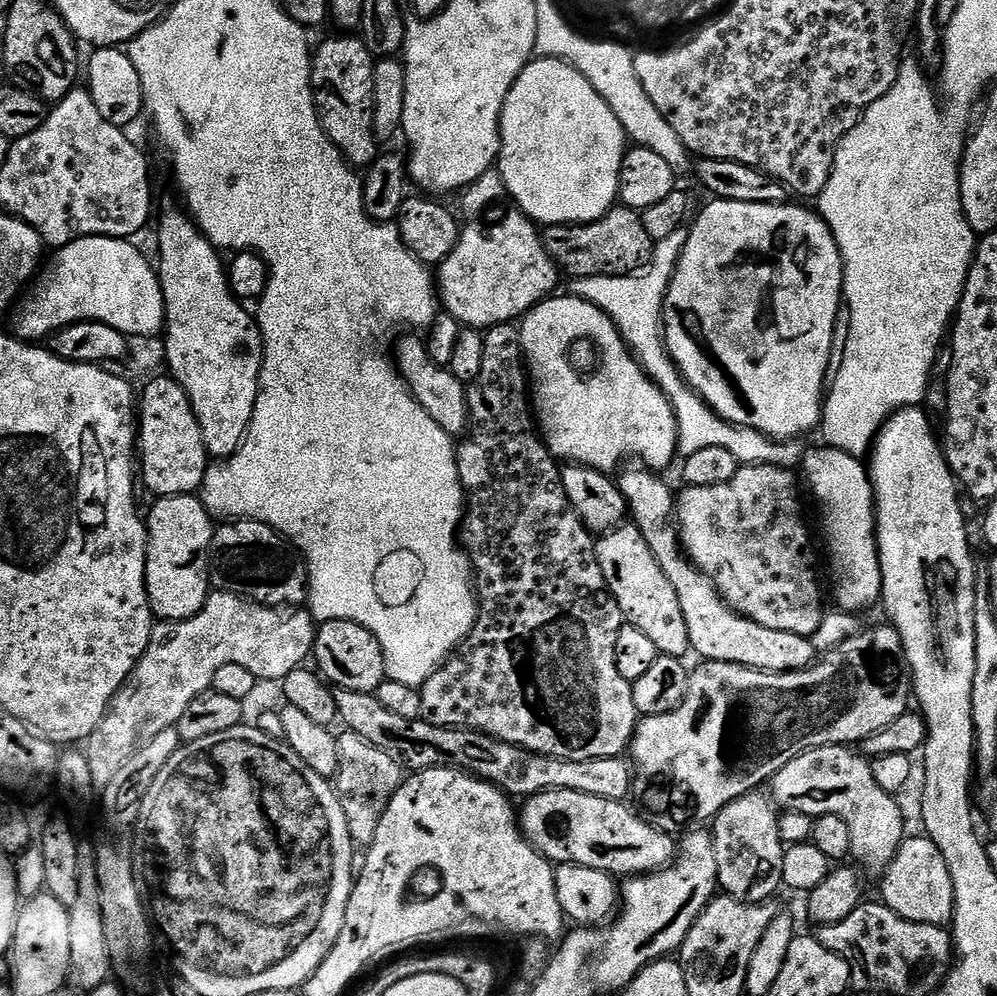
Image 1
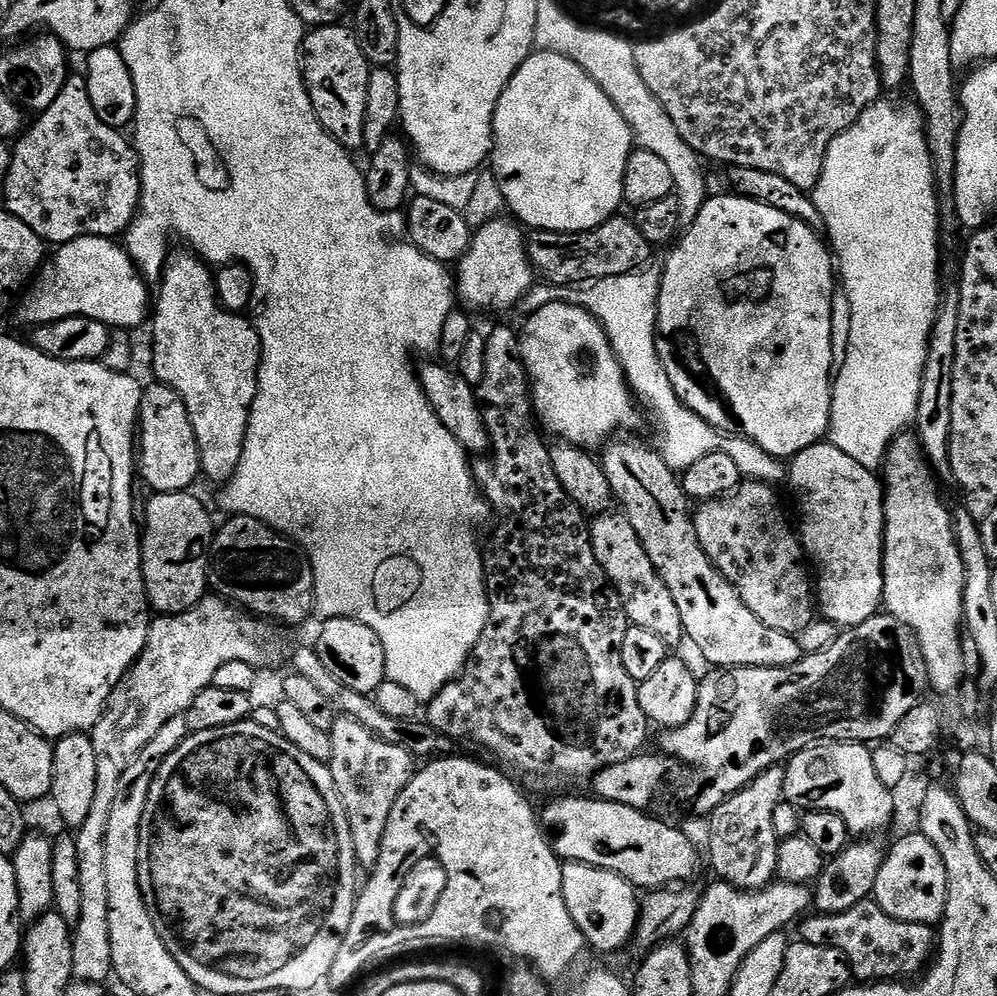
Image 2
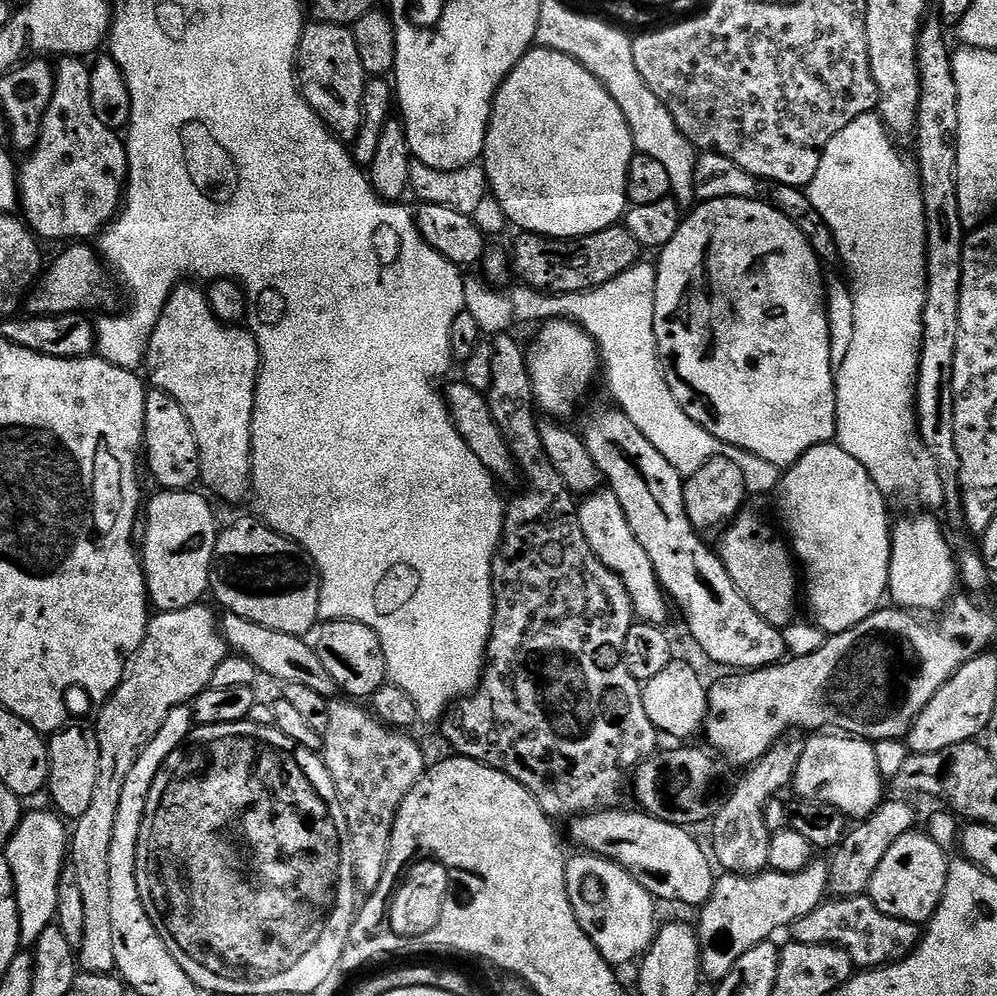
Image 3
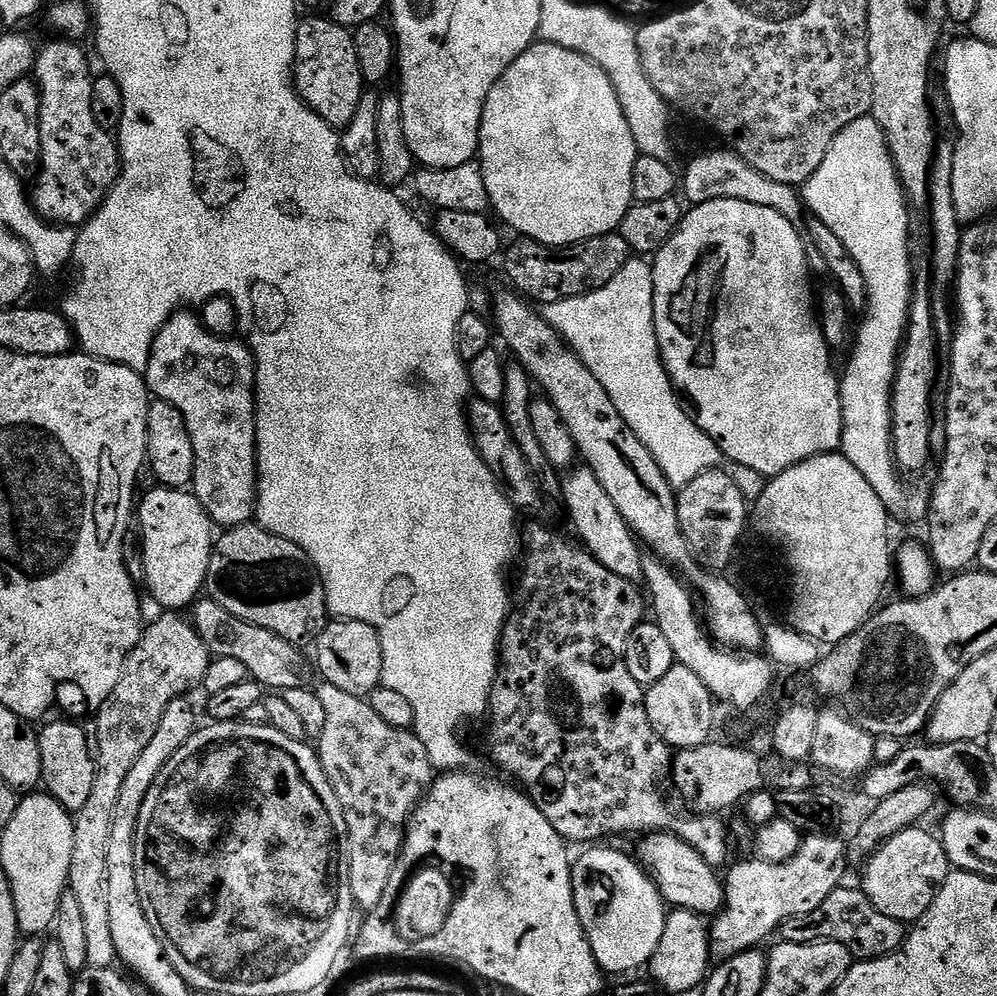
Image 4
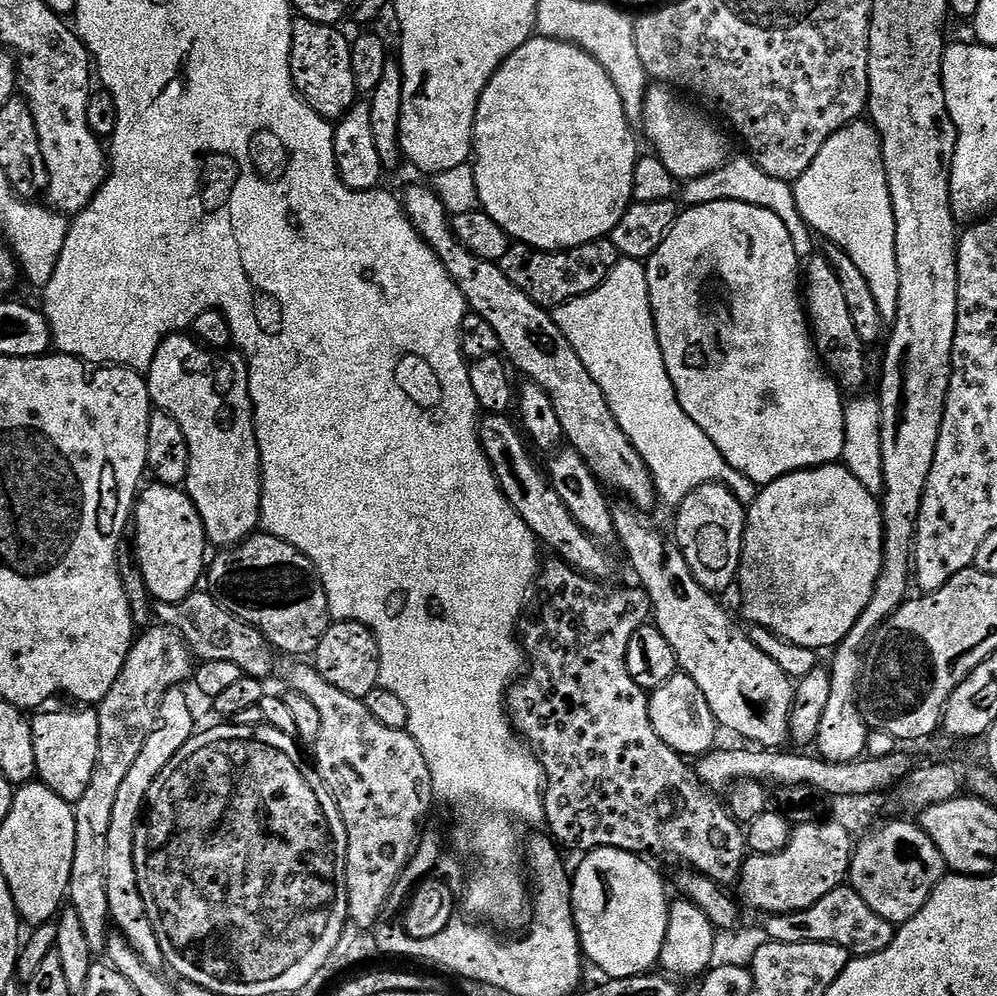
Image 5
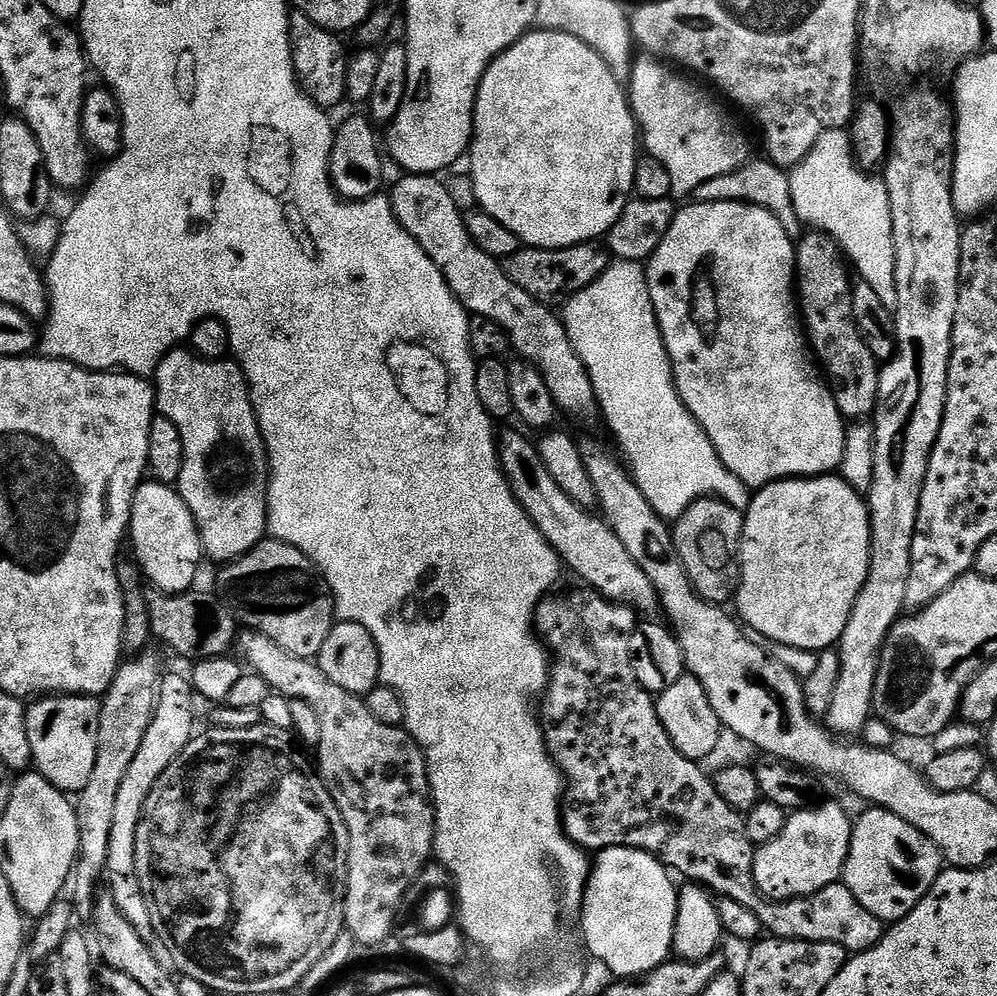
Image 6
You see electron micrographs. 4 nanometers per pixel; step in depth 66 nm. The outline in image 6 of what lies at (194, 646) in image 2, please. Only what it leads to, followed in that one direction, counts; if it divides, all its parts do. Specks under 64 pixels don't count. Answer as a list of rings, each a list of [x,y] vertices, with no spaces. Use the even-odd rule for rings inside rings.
[[[149,654],[137,655],[134,660],[121,663],[114,682],[102,697],[100,705],[100,729],[98,730],[98,758],[94,758],[94,771],[90,782],[75,797],[74,807],[78,818],[78,838],[80,855],[76,857],[76,867],[70,881],[70,900],[75,907],[75,915],[84,922],[91,921],[92,908],[96,905],[98,889],[108,871],[110,854],[110,829],[114,822],[114,806],[118,799],[118,789],[126,774],[126,766],[134,762],[134,754],[146,738],[146,730],[154,718],[156,699],[160,693],[160,660]]]

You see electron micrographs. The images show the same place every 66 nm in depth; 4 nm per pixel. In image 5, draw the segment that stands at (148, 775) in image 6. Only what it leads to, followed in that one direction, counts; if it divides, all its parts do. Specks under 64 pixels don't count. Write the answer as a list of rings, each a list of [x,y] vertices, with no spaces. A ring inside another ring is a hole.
[[[177,686],[164,695],[160,703],[160,718],[156,728],[146,738],[146,746],[142,746],[142,754],[134,766],[126,774],[122,786],[114,802],[114,811],[110,817],[110,834],[106,845],[106,899],[110,902],[110,920],[115,931],[130,942],[130,946],[151,968],[157,970],[165,967],[164,951],[154,934],[154,926],[150,922],[150,914],[146,914],[146,902],[142,902],[142,890],[138,890],[138,870],[134,866],[134,846],[136,845],[136,827],[140,825],[142,813],[148,802],[150,786],[170,766],[174,754],[190,742],[197,731],[196,716],[192,713],[192,704],[184,693],[183,687]]]

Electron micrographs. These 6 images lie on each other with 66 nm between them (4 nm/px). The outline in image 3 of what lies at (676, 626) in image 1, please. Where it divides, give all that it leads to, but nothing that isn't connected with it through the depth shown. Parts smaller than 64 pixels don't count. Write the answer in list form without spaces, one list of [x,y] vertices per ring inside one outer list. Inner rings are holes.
[[[597,490],[585,495],[579,501],[576,513],[578,522],[582,526],[582,534],[586,534],[586,542],[590,542],[590,550],[594,550],[598,562],[602,562],[602,566],[606,566],[614,574],[618,574],[620,581],[626,586],[626,594],[630,594],[635,619],[642,624],[667,625],[670,600],[663,586],[660,585],[660,579],[654,570],[654,562],[650,562],[650,557],[646,555],[646,550],[642,550],[638,538],[634,538],[634,530],[630,530],[630,522],[626,522],[626,514],[622,510],[622,502],[618,502],[618,494],[610,490]]]

